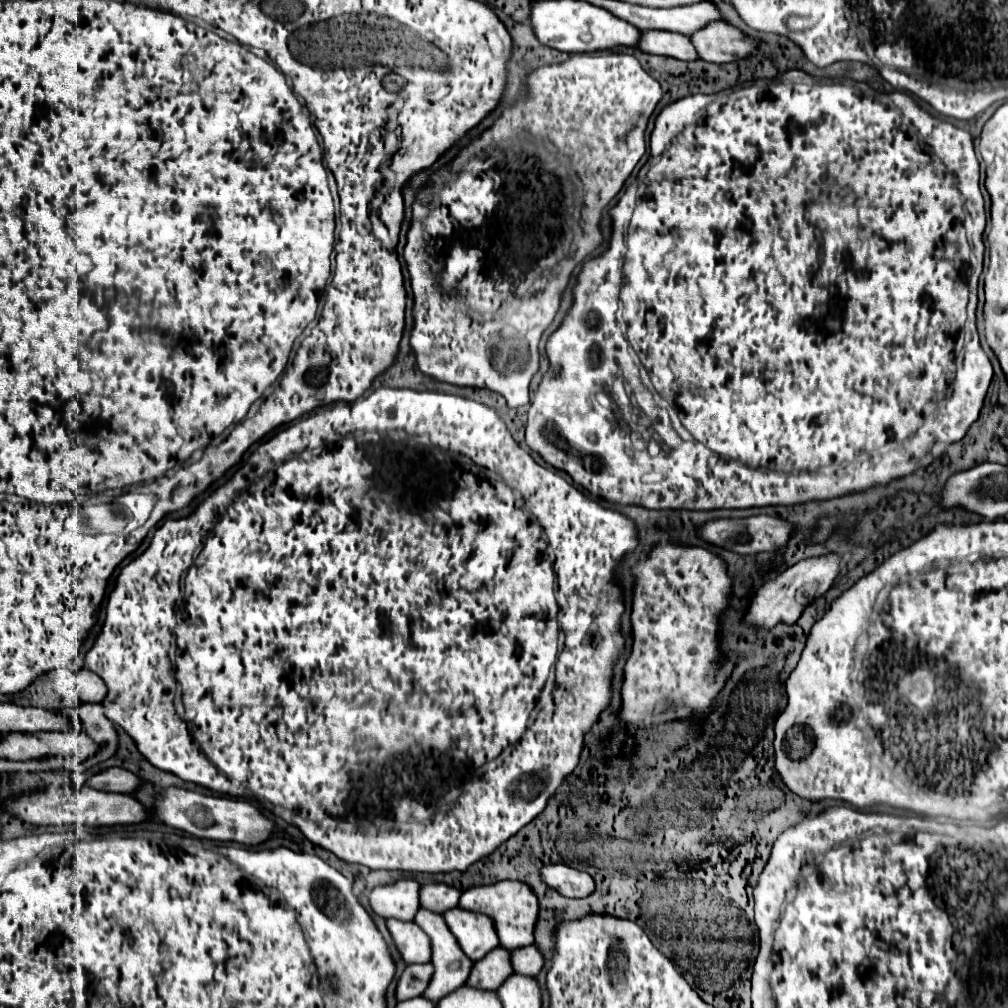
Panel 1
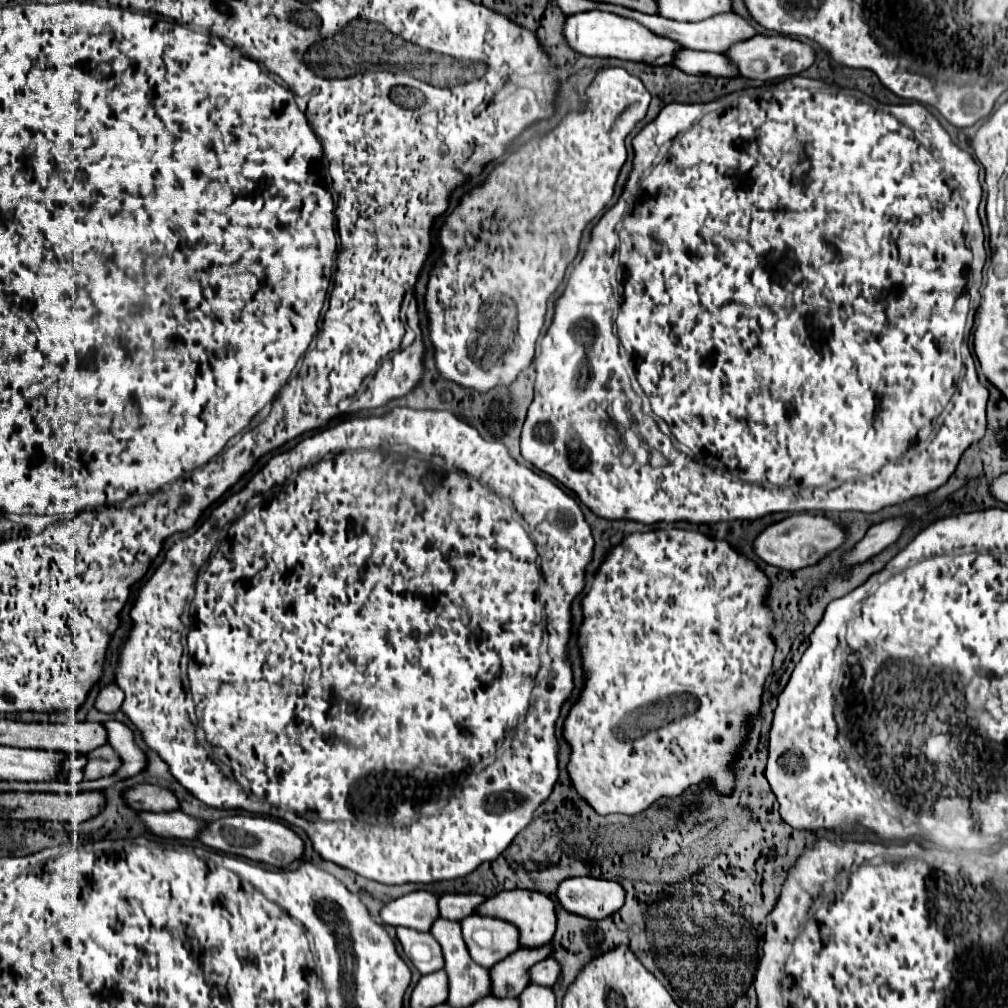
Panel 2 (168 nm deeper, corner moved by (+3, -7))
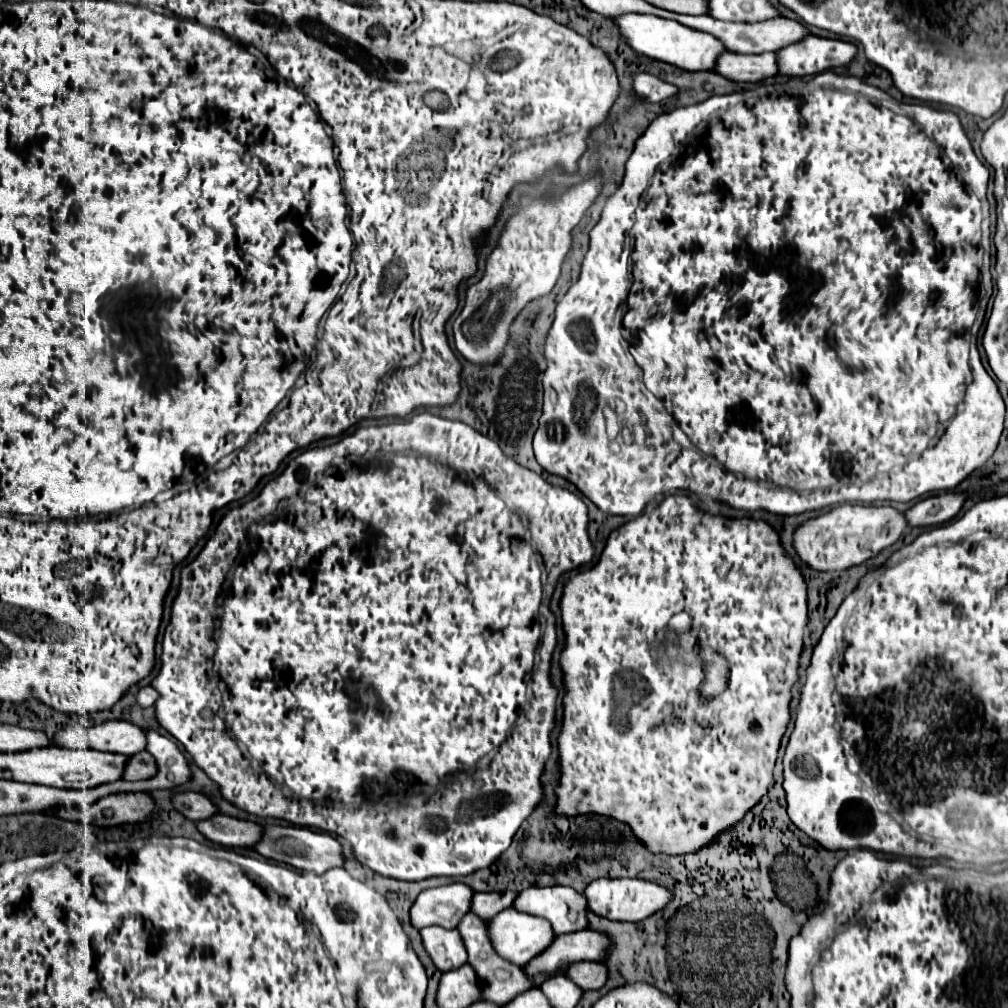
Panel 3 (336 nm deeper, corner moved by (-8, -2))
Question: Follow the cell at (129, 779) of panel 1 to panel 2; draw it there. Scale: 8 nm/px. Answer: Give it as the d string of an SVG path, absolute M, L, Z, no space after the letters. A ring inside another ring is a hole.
M137 785L127 791L127 803L137 811L149 813L163 813L163 811L177 811L179 801L177 797L163 787L157 785Z

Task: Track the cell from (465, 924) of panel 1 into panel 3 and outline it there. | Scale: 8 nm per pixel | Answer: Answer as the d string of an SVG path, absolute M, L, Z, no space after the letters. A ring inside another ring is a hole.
M506 908L506 910L502 910L500 914L496 914L494 918L488 920L488 936L490 936L492 948L500 956L504 956L504 960L514 962L516 966L524 966L530 958L540 954L554 940L552 926L544 918L530 916L530 914L524 914L524 912L516 912L514 908Z

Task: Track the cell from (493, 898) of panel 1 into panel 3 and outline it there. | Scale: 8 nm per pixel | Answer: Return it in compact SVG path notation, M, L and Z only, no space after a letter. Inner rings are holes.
M566 886L526 888L516 896L512 908L518 912L528 912L532 916L546 918L552 924L556 936L578 932L588 926L586 898Z

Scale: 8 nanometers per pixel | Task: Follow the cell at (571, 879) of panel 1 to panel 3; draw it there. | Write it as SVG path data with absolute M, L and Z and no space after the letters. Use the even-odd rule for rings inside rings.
M598 878L586 886L584 896L588 900L588 908L594 914L608 920L620 920L620 922L640 922L650 914L662 910L670 900L668 890L640 878Z

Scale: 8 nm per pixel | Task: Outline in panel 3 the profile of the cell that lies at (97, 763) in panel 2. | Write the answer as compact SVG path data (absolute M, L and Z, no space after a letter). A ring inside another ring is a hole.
M140 752L140 754L132 754L124 766L124 780L146 780L152 778L156 774L156 762L148 752Z

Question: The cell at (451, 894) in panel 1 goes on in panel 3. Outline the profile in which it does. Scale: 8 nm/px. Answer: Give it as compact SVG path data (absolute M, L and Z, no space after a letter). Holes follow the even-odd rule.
M512 890L502 892L502 894L498 894L498 892L486 892L486 894L484 892L474 892L470 912L474 912L482 920L490 920L500 910L510 908L514 898L516 898L516 892L512 892Z

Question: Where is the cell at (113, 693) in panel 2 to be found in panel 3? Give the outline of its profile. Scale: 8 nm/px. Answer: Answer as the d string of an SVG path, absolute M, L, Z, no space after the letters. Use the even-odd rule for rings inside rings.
M146 686L146 688L140 688L138 692L136 692L136 702L140 704L140 706L144 706L144 708L148 708L148 706L152 706L154 702L156 702L156 690L152 690L152 686Z

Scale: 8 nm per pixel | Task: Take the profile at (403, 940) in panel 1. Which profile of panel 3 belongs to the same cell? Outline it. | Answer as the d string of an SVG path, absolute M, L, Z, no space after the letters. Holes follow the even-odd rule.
M426 926L420 930L422 944L430 954L434 966L440 972L448 972L466 964L466 950L456 930L446 930L442 926Z

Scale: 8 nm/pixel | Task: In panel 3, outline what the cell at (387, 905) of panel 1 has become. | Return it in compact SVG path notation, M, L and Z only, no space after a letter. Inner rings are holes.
M448 884L448 886L438 886L438 888L428 888L424 890L416 902L412 904L410 910L410 924L414 928L424 928L424 926L442 926L442 928L456 928L460 918L470 910L470 898L474 890L468 888L466 884Z

